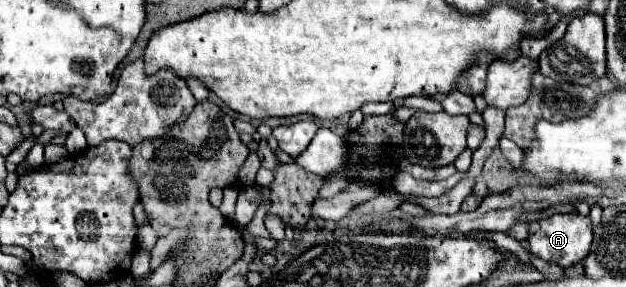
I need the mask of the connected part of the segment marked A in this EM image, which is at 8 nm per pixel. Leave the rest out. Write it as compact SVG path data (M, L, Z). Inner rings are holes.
M554 214L550 218L542 218L536 222L530 222L528 226L528 246L530 252L554 262L562 268L572 266L576 262L582 262L590 250L590 242L592 242L592 222L590 216L582 216L582 214Z

